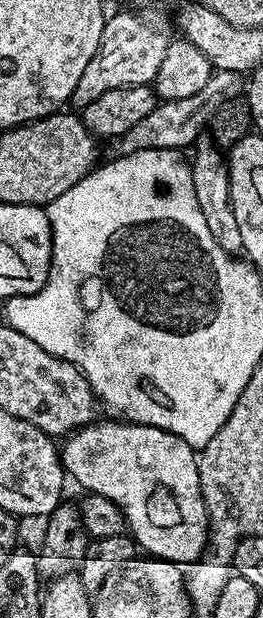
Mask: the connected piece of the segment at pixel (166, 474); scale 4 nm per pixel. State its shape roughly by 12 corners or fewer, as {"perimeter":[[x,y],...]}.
{"perimeter":[[94,422],[61,464],[142,553],[210,547],[198,453],[150,424]]}

